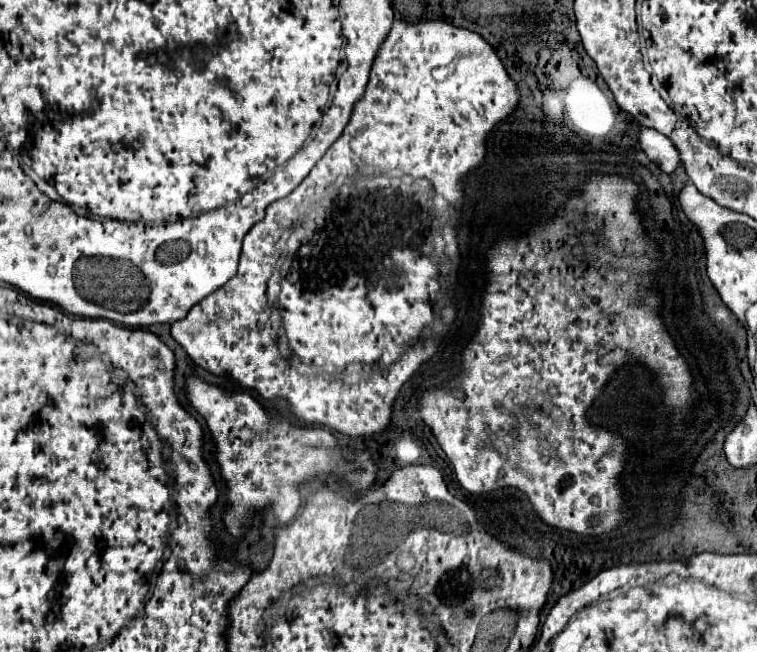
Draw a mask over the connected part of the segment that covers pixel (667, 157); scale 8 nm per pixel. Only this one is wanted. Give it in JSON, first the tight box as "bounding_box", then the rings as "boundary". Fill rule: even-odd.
{"bounding_box":[639,127,679,173],"boundary":[[[643,127],[641,135],[639,135],[639,143],[641,149],[647,153],[647,157],[651,161],[655,161],[659,165],[661,171],[665,173],[673,173],[679,165],[679,151],[673,145],[671,139],[667,139],[665,135]]]}

